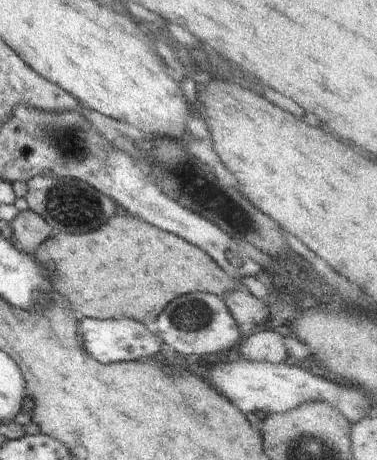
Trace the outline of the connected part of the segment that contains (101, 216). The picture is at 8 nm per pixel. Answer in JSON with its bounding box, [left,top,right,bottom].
[26,176,114,233]

